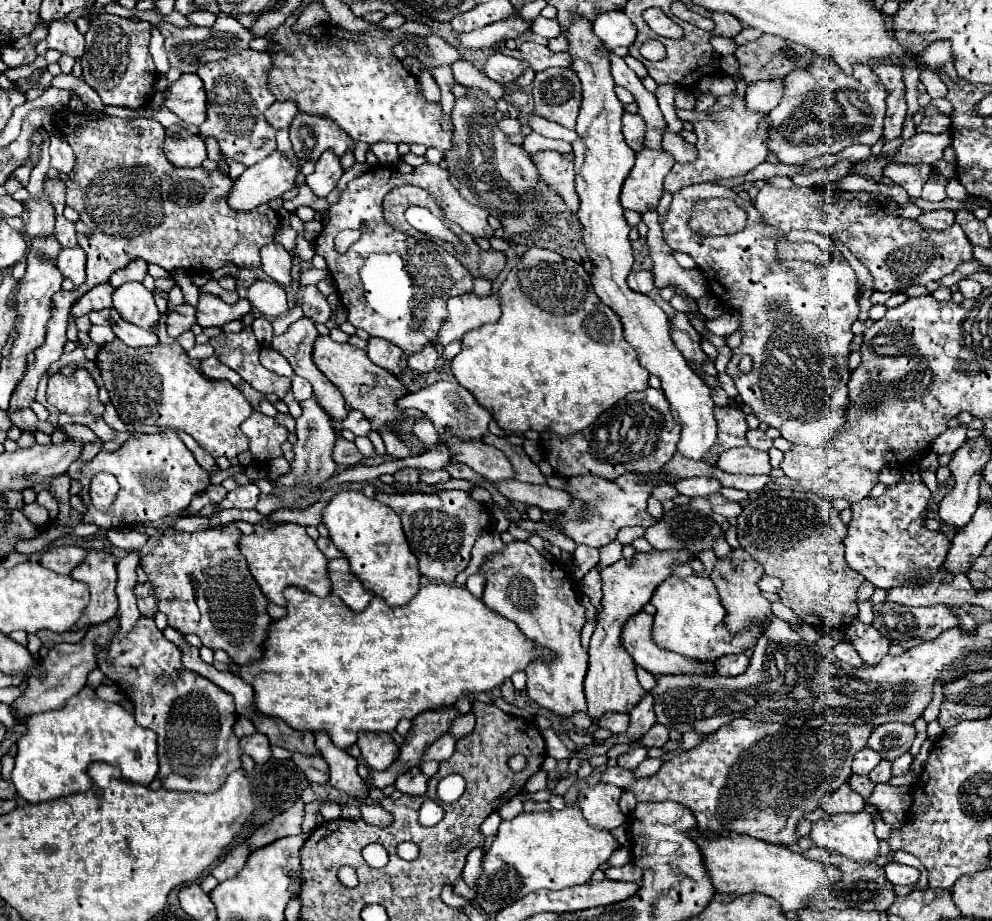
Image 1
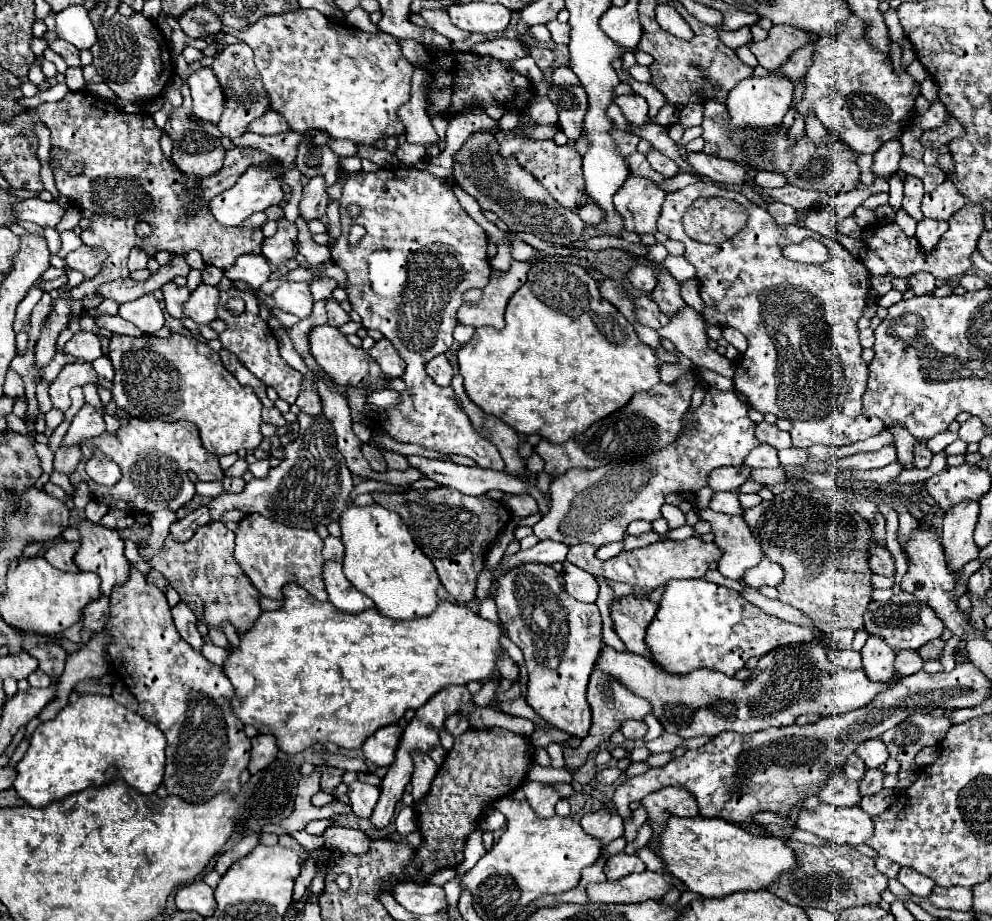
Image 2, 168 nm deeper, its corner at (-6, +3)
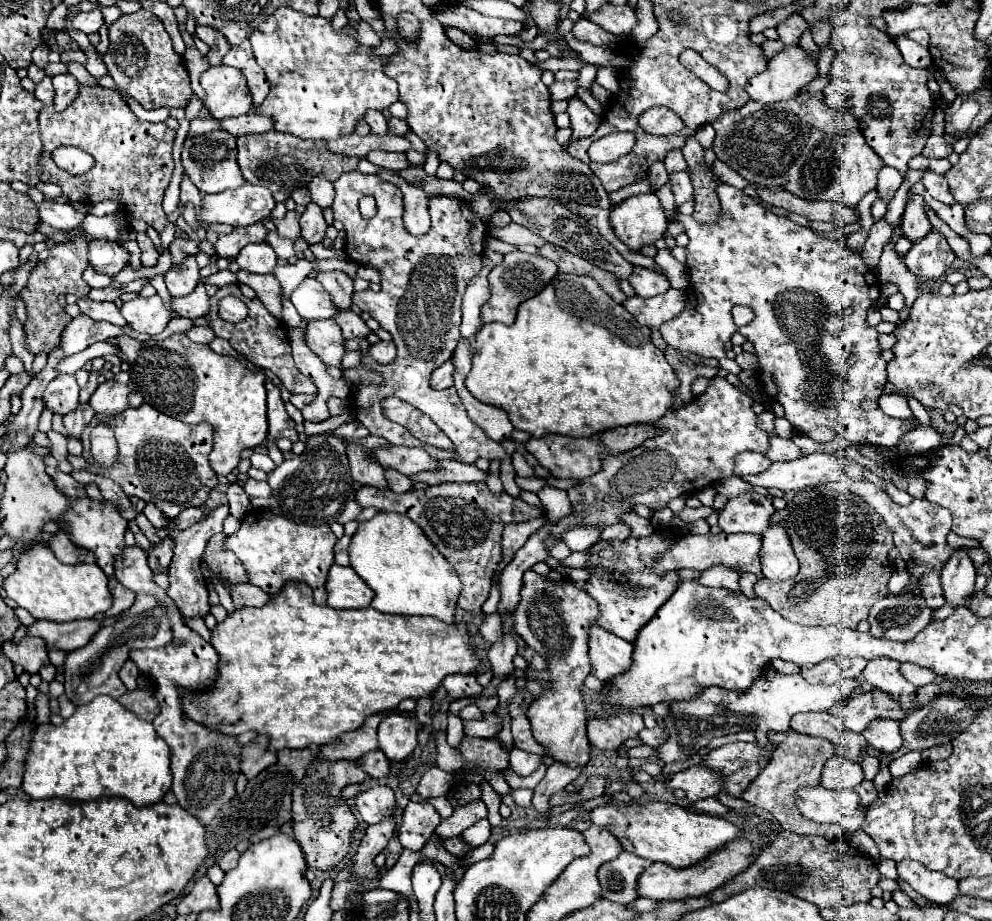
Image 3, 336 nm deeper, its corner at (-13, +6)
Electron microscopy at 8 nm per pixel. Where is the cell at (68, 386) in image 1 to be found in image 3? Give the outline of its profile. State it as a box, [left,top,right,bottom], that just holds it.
[44,375,78,413]

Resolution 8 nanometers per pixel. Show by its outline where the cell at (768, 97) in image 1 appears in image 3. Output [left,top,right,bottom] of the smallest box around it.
[812,21,832,49]

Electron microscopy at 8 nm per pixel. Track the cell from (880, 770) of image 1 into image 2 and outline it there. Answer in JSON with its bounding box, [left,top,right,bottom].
[859,770,883,796]

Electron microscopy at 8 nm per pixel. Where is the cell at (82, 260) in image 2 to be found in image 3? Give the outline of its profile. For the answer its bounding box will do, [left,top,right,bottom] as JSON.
[88,241,130,277]

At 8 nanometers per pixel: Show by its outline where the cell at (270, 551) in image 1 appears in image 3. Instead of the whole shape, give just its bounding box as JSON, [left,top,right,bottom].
[226,509,336,605]

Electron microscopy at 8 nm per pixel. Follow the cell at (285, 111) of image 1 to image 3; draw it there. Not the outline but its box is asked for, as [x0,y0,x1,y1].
[222,113,274,137]

